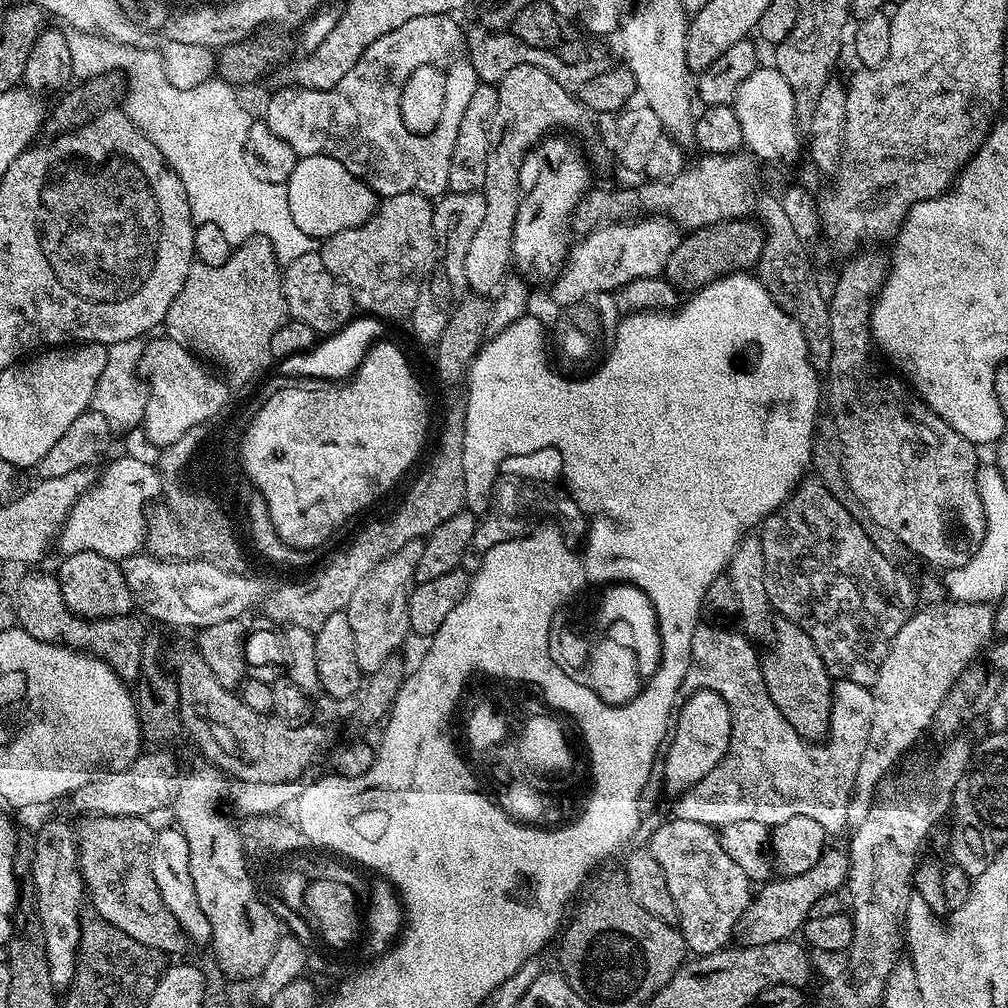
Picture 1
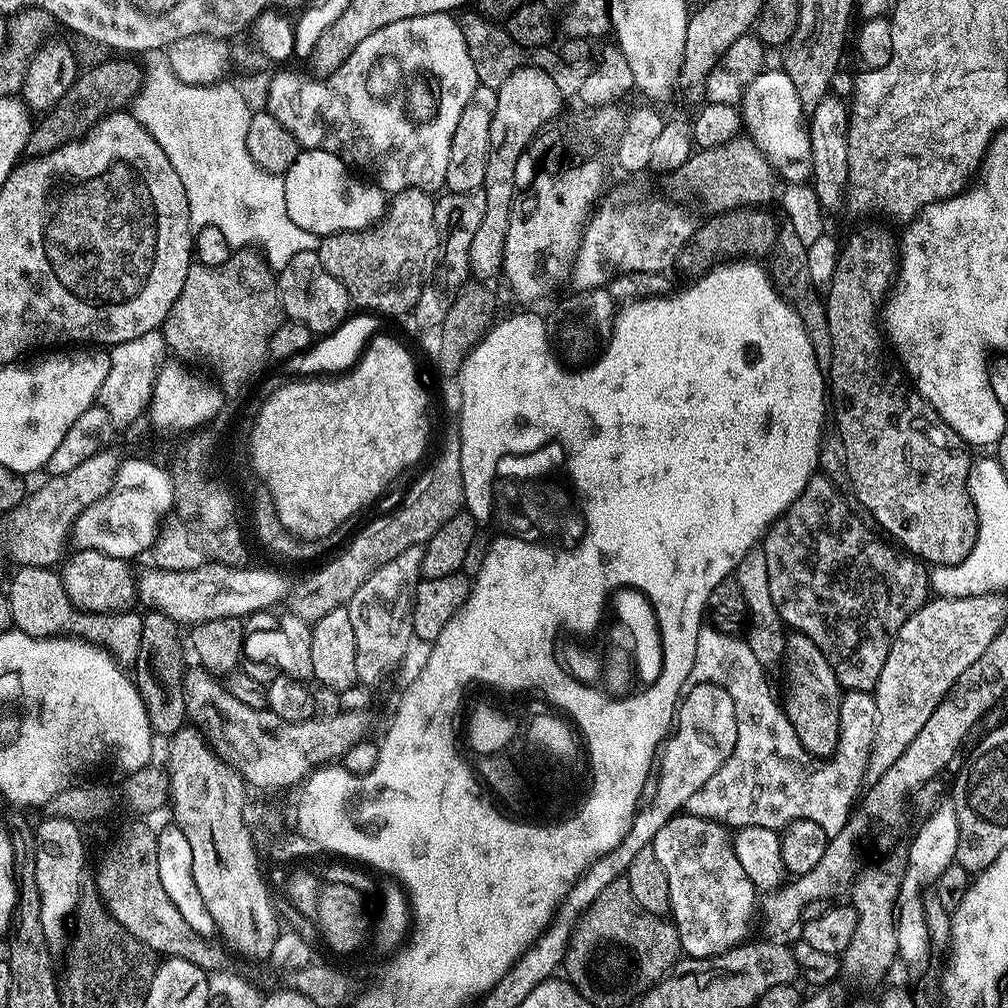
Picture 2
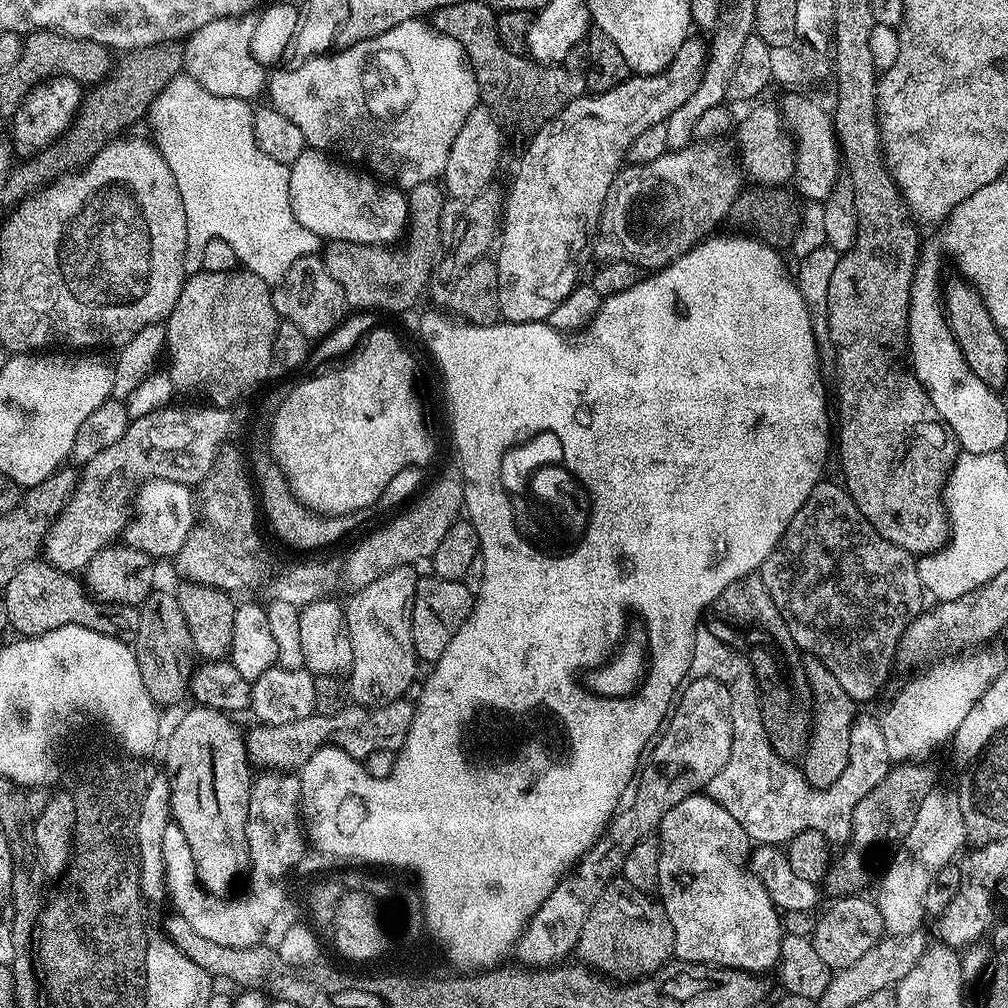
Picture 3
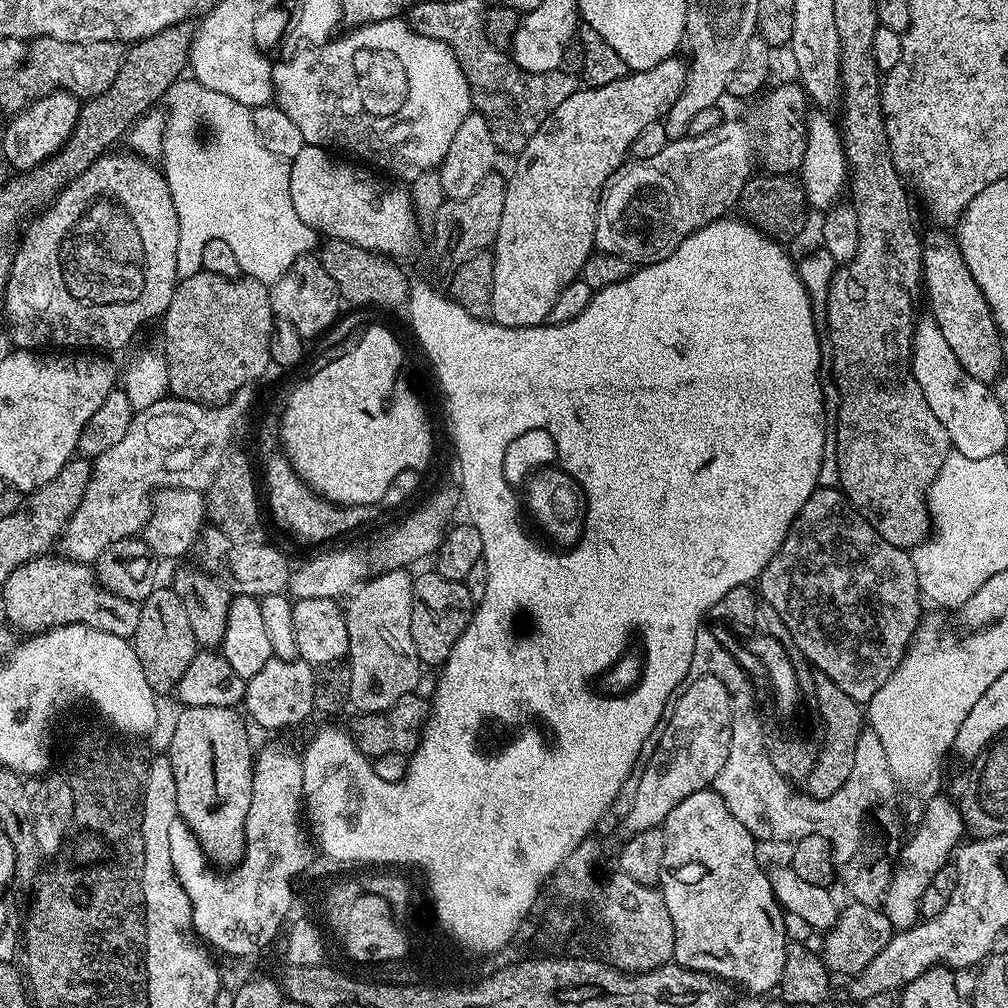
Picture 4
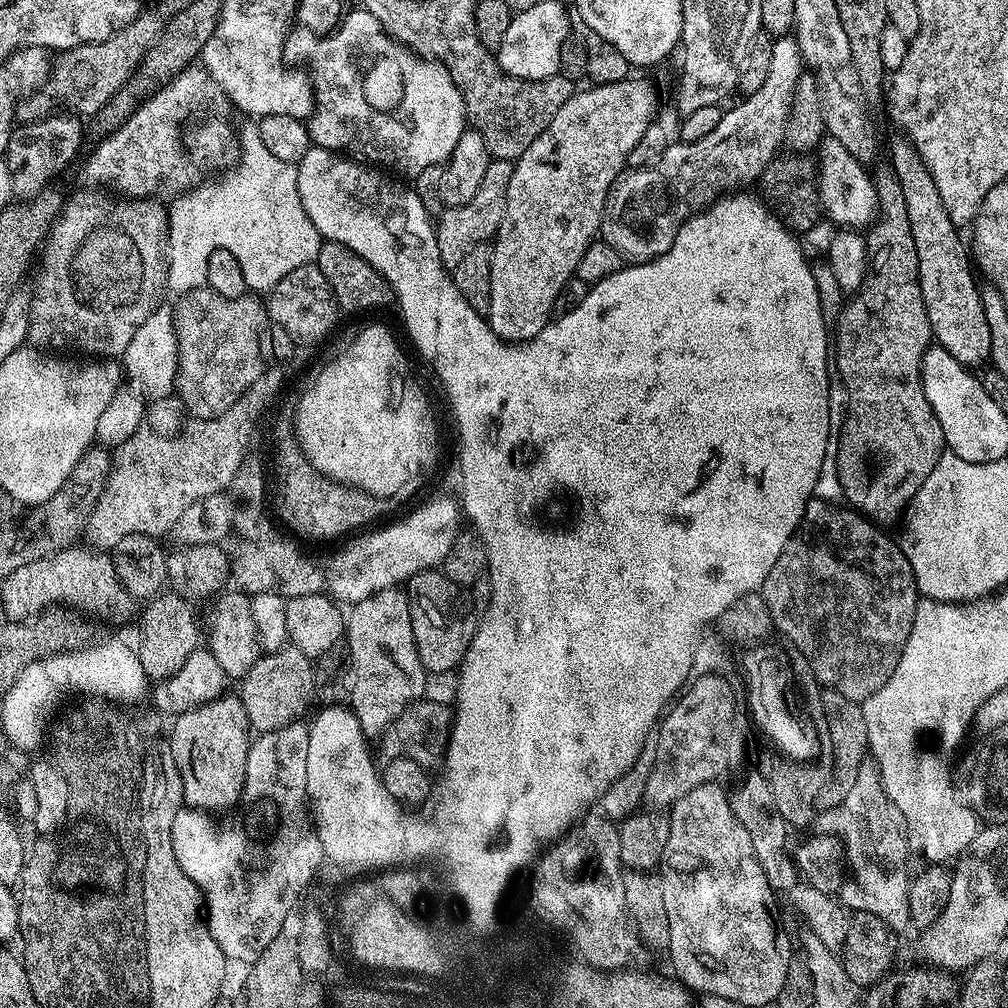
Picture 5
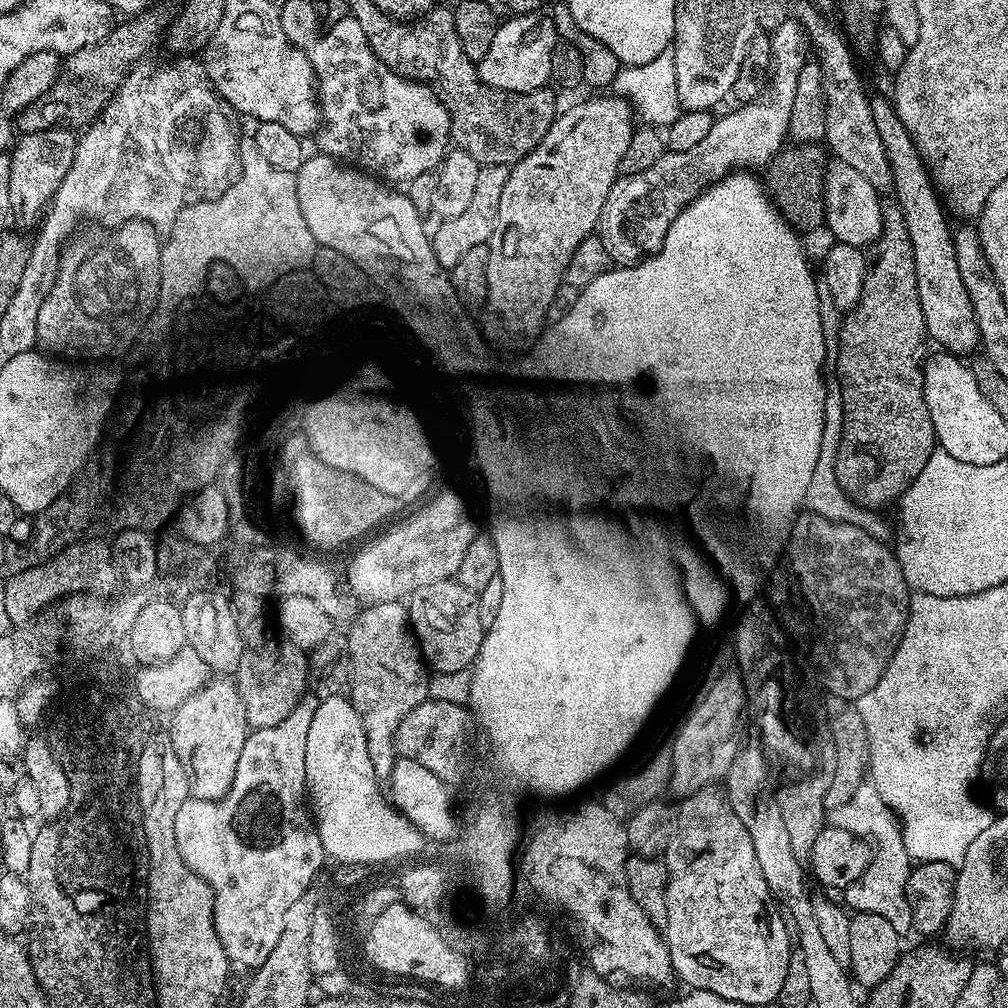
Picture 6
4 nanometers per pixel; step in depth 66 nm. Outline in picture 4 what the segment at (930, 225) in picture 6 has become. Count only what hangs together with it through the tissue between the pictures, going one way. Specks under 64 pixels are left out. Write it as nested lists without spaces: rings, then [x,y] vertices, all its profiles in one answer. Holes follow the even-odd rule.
[[[936,230],[922,240],[922,288],[928,291],[930,315],[942,330],[946,344],[954,350],[954,356],[978,382],[989,386],[1000,379],[1004,368],[1004,346],[1000,329],[996,327],[996,319],[992,317],[990,306],[960,253],[959,244],[955,243],[947,231]]]

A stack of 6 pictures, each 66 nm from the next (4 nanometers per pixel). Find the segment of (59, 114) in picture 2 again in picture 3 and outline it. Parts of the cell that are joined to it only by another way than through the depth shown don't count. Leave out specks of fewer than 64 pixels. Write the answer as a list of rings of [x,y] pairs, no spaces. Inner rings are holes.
[[[166,44],[133,48],[121,56],[124,57],[115,61],[112,71],[103,80],[83,93],[80,107],[76,109],[68,128],[52,144],[9,171],[3,195],[8,195],[12,202],[19,201],[25,194],[55,179],[69,166],[87,163],[109,140],[123,133],[120,132],[123,128],[130,127],[135,120],[143,121],[154,98],[182,68],[181,49]]]

